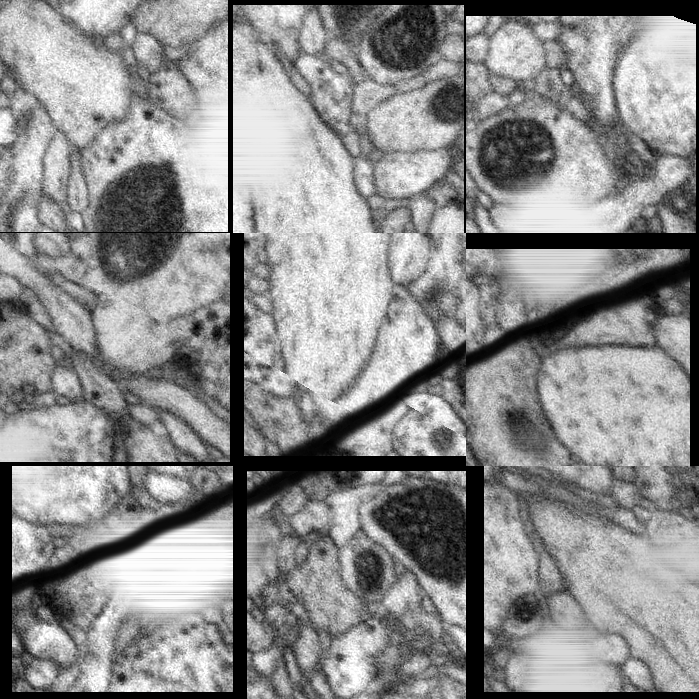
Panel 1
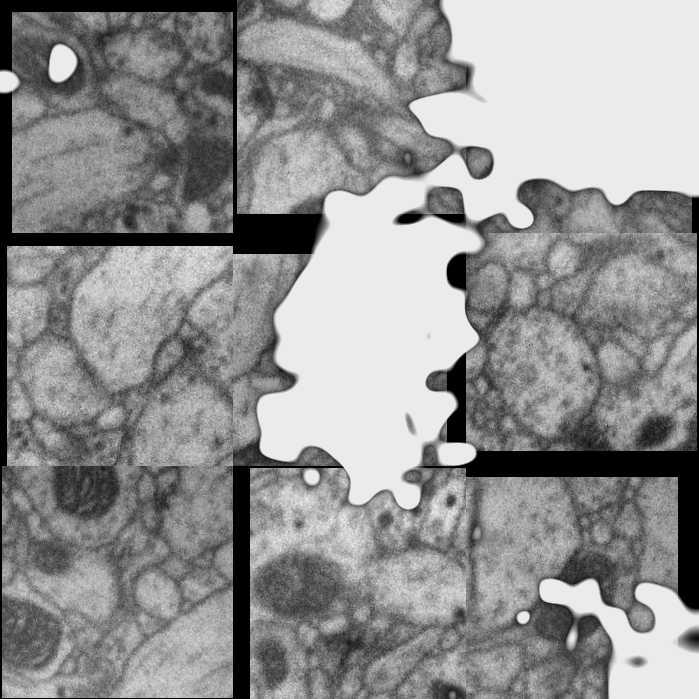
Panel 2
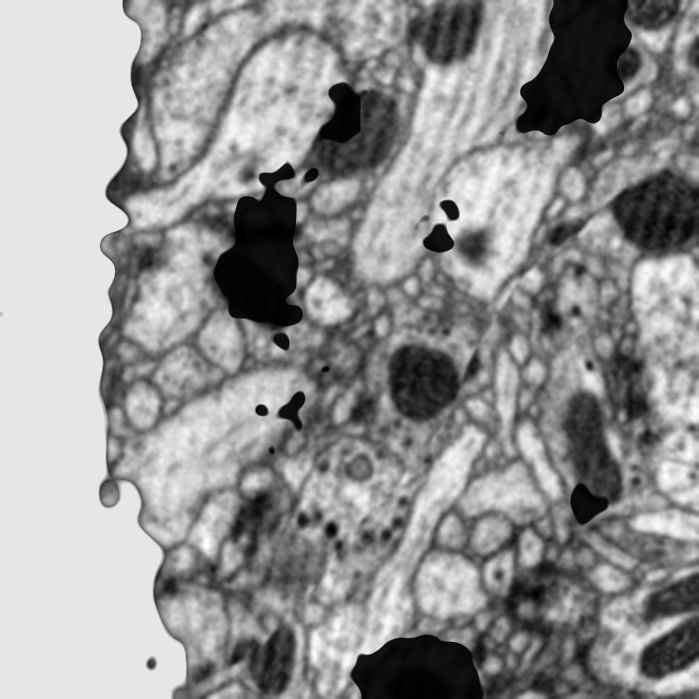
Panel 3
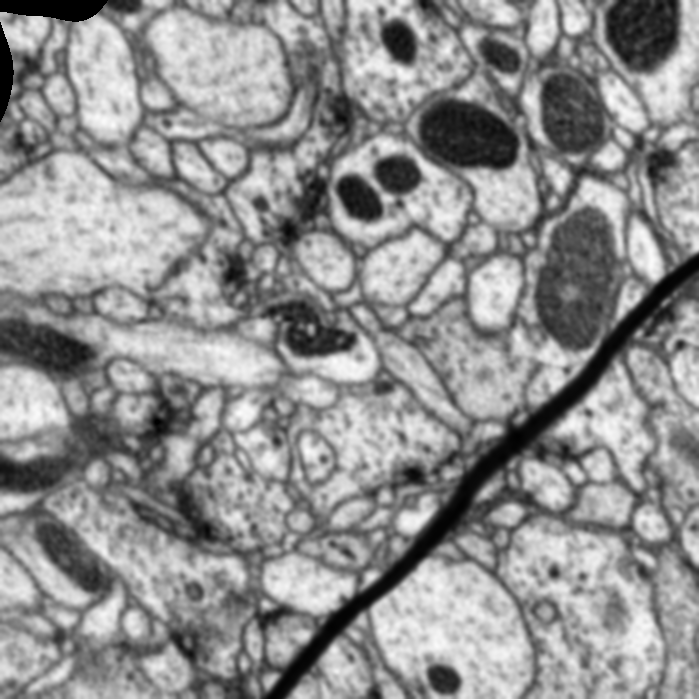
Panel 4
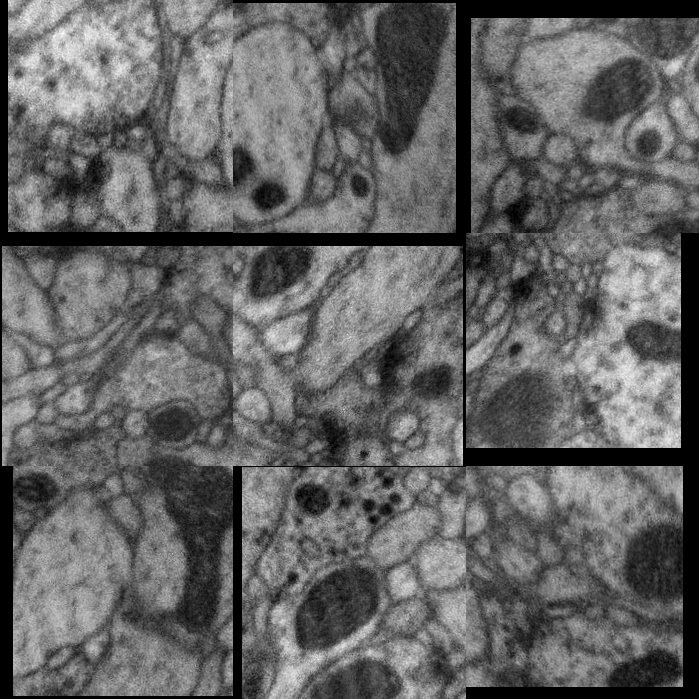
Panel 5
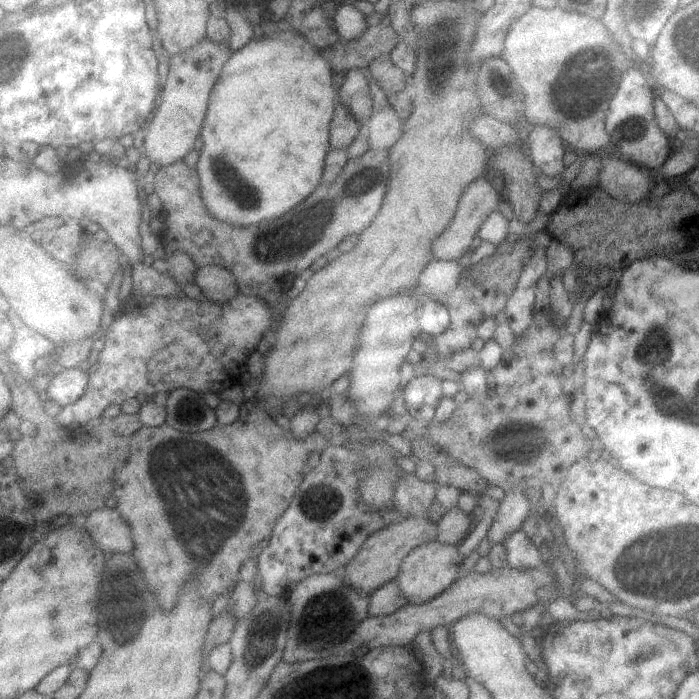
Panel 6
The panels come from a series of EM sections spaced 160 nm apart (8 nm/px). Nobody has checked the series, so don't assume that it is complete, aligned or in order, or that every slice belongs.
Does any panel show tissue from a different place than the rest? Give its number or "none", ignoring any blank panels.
4

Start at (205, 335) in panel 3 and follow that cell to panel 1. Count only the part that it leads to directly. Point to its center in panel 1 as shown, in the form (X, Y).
(409, 248)

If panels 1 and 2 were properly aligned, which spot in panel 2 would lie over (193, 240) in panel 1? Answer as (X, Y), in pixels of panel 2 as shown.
(311, 525)

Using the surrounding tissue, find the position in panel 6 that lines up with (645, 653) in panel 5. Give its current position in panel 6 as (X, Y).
(649, 632)

